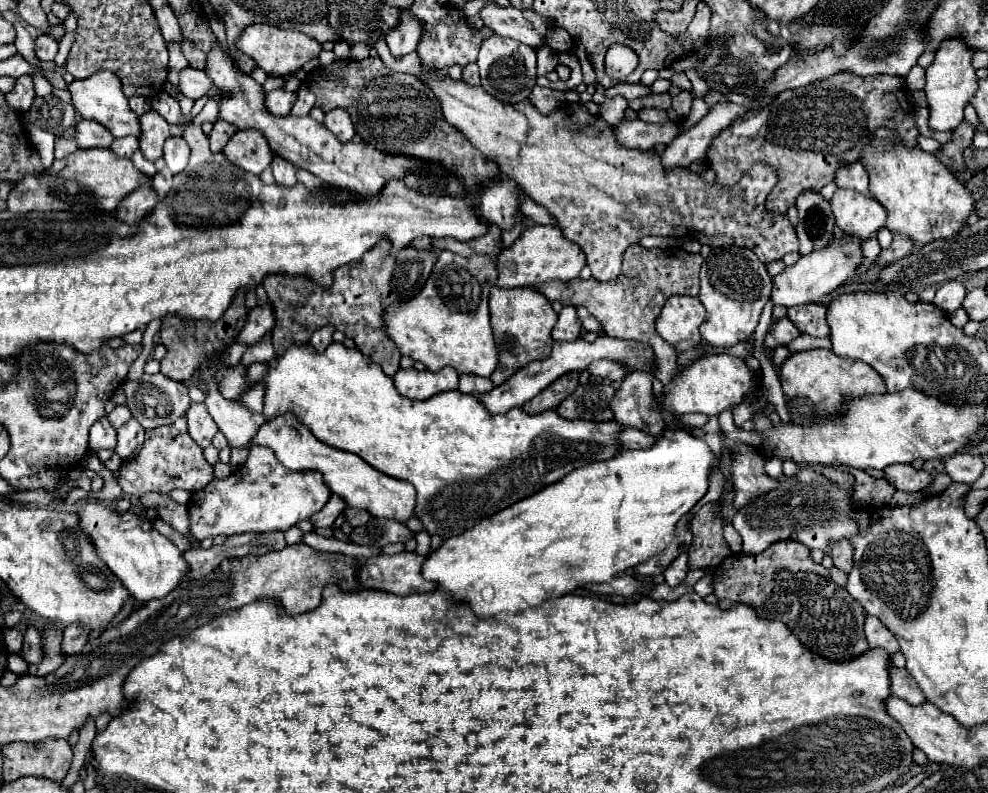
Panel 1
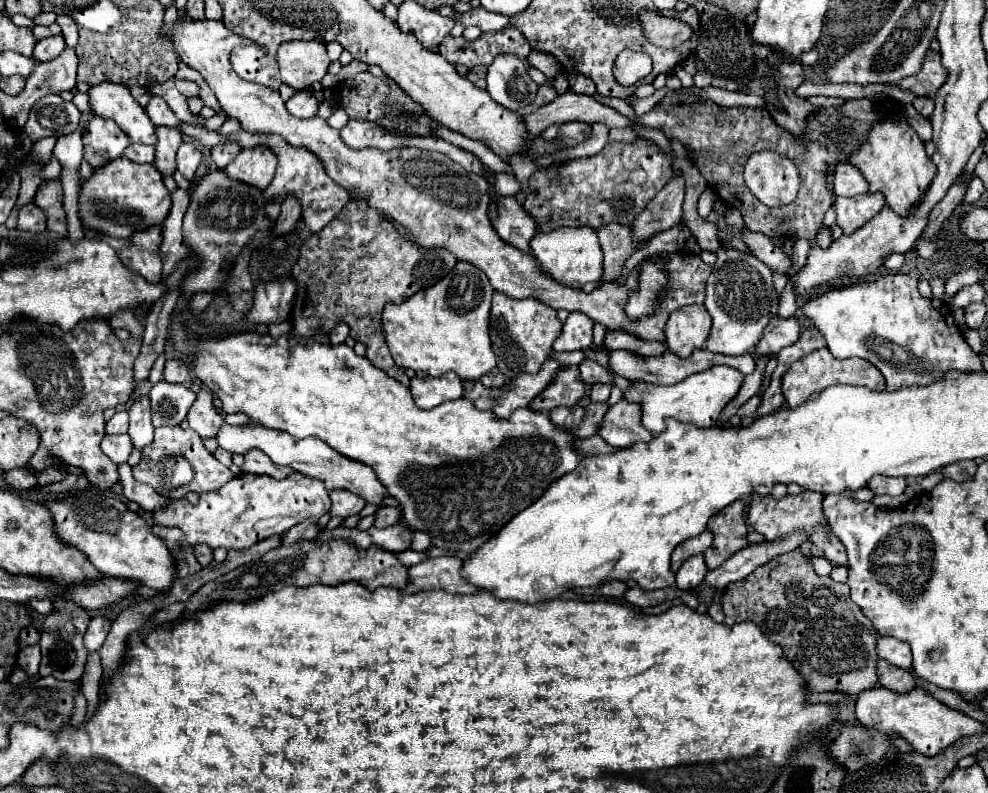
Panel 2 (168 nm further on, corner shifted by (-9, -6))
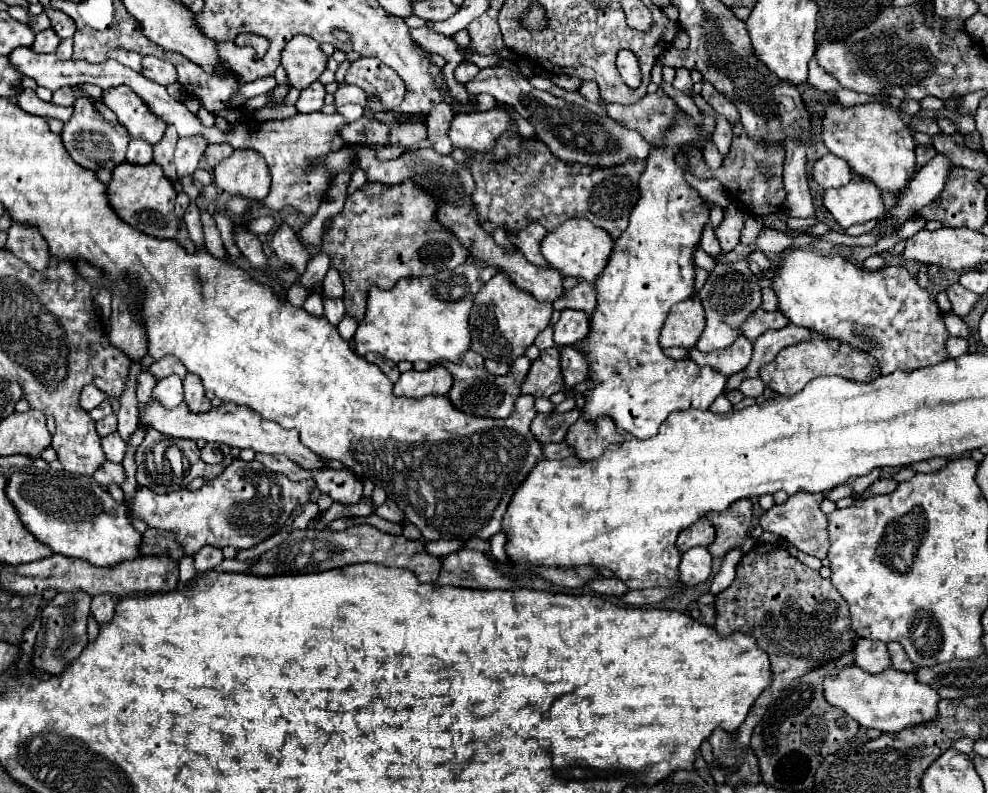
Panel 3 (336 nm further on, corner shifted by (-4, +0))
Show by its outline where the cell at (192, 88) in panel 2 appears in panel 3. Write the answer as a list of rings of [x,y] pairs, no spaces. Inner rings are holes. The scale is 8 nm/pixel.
[[[143,57],[143,75],[159,85],[177,83],[177,71],[171,63],[157,57]]]

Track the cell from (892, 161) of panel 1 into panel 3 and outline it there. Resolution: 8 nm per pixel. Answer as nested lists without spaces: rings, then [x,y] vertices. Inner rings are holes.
[[[837,101],[831,103],[823,117],[823,143],[833,155],[843,157],[853,173],[873,181],[883,191],[899,193],[917,167],[917,145],[911,129],[895,111],[885,109],[881,103],[865,103],[855,107],[843,107]]]

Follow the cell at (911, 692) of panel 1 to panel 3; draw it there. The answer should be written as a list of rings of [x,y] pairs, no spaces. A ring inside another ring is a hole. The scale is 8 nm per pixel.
[[[859,639],[855,645],[855,663],[867,673],[883,673],[891,667],[887,645],[881,641]]]

